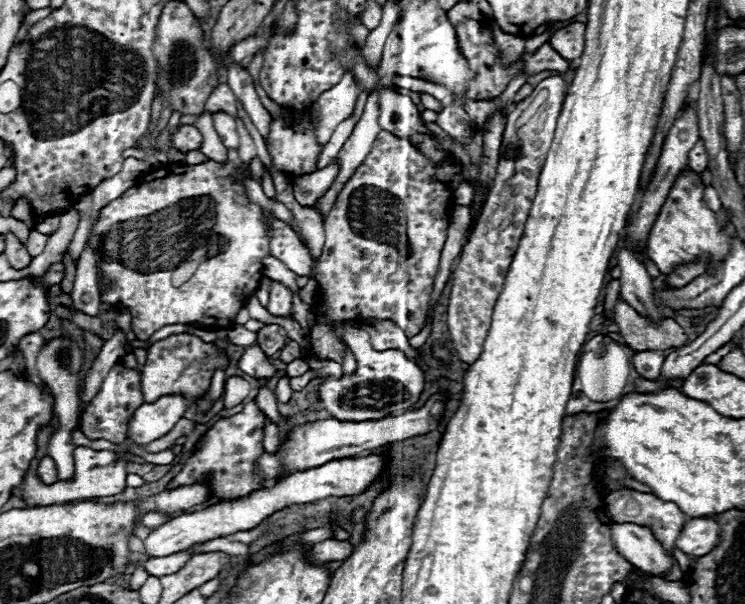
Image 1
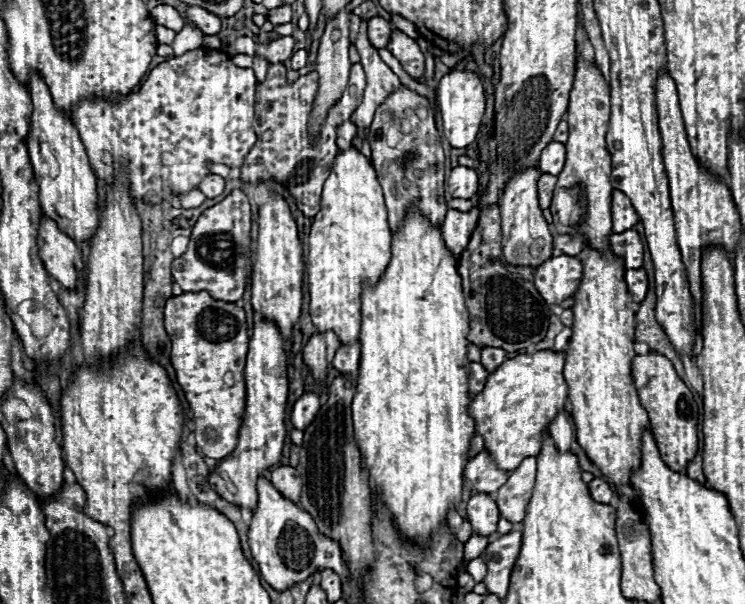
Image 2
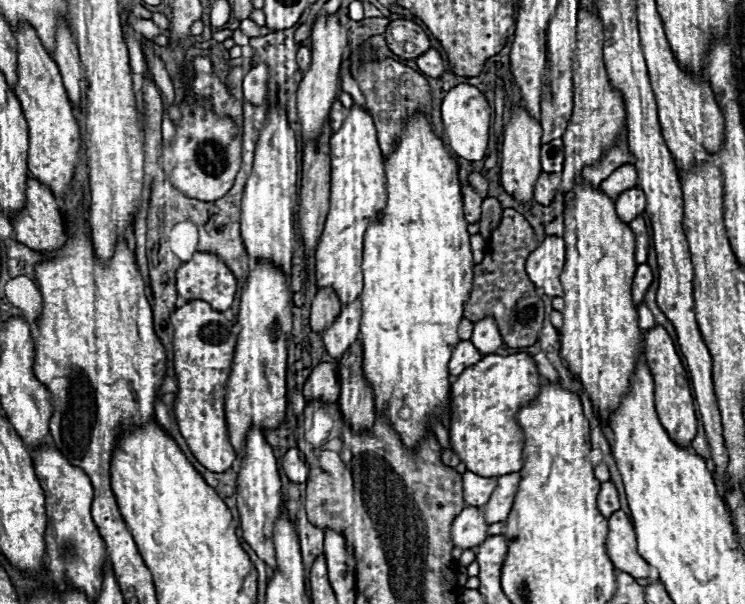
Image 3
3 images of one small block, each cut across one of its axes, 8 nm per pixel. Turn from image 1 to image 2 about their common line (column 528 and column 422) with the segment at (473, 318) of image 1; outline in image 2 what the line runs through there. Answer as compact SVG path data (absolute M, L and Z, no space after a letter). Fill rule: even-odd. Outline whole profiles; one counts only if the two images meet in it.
M400 86L394 90L378 108L374 114L374 120L368 128L368 142L372 148L372 164L376 168L378 180L384 190L386 206L388 206L388 222L392 232L400 226L404 214L408 212L410 206L418 206L418 210L434 224L442 224L442 218L446 216L446 200L444 200L444 150L440 146L440 134L436 130L436 120L434 120L434 110L432 104L428 102L426 96L416 94L414 90ZM418 108L428 108L424 112L424 118L418 116ZM418 180L418 184L416 184Z

